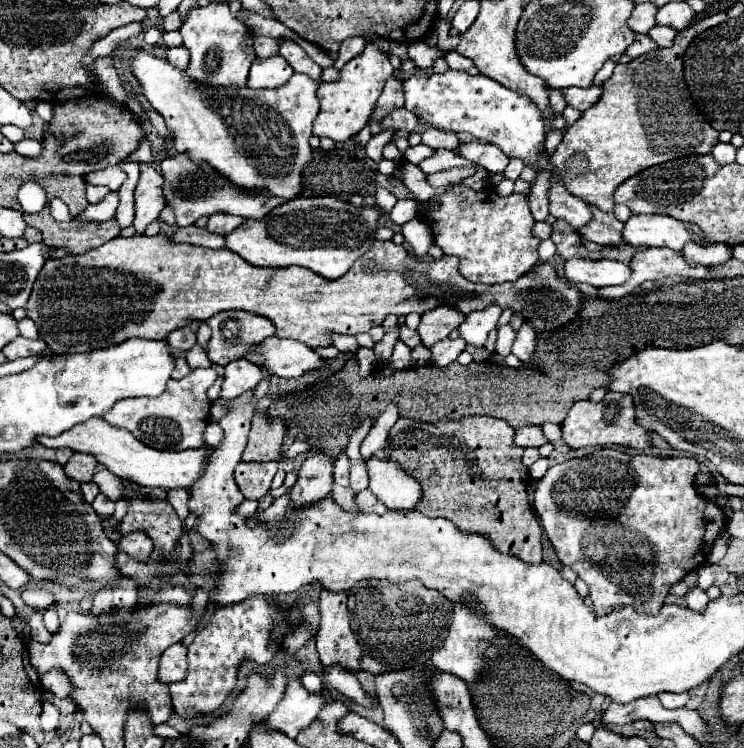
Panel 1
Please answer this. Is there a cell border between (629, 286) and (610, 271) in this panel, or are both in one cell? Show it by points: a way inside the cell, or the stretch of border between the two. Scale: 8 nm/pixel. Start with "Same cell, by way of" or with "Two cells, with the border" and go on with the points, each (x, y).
Two cells, with the border (600, 289), (603, 287), (625, 284), (625, 281), (628, 281), (629, 277), (631, 276), (631, 268), (629, 266)

